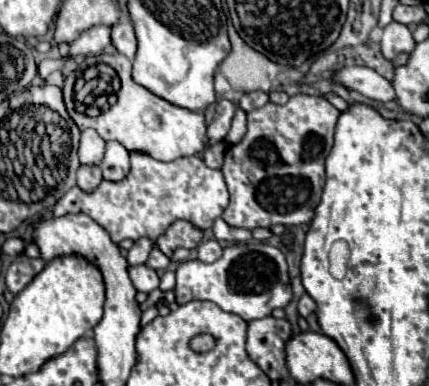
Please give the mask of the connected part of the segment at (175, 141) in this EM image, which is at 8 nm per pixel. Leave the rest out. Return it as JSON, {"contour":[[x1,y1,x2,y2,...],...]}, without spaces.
{"contour":[[120,53,102,55,102,63,108,63,110,67,116,69,116,73,122,81,122,93,118,93,118,101,114,105,110,105,110,109,106,113,100,113,98,117,88,117,74,109,74,95,72,95,72,91,66,91,66,87,64,87,66,109,80,129,92,127,98,131,98,135,104,141,116,139,128,151,142,151,158,161,174,161,178,157,196,155,202,149,206,149,208,135,206,135,204,113,194,113,190,109,170,105,168,101,162,101,162,97,150,93,146,87,138,85,130,75,130,71,132,71,130,59,126,59]]}

